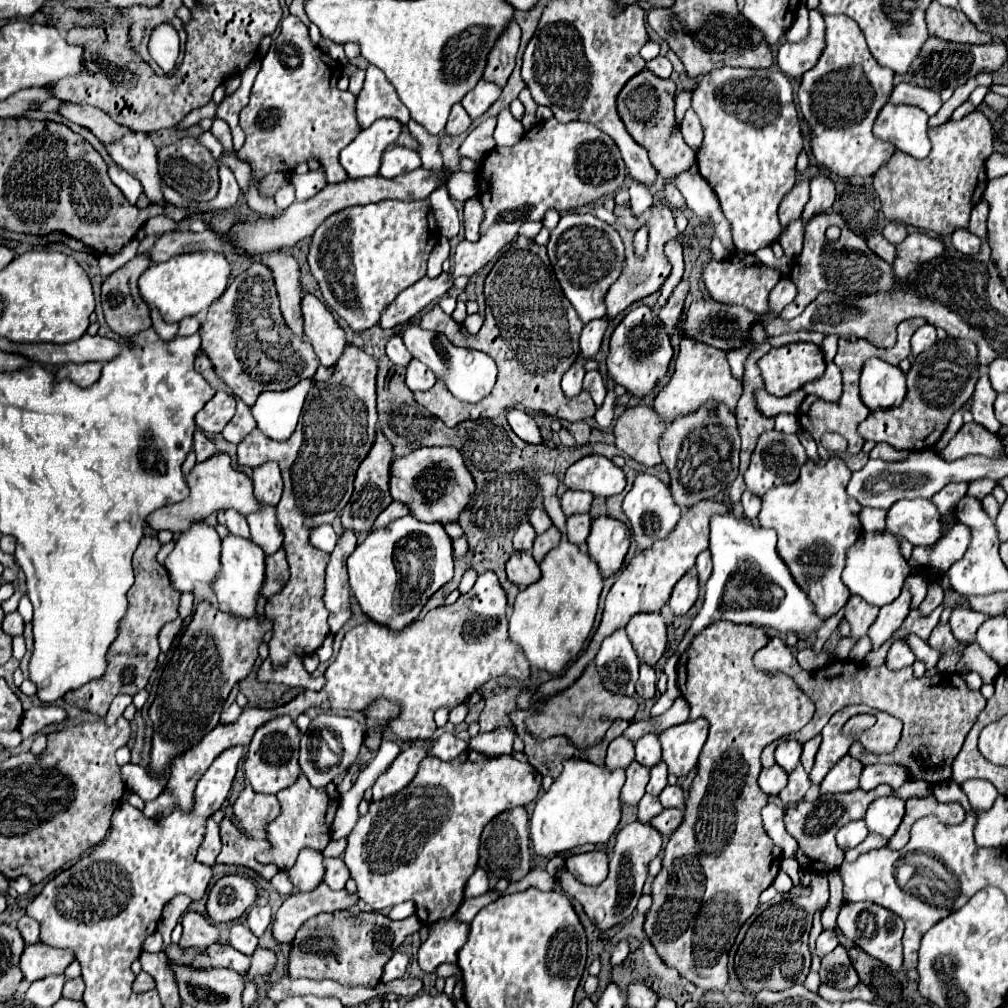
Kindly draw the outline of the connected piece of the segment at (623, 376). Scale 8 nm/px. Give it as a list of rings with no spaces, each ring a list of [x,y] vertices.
[[[639,306],[631,310],[613,330],[607,356],[607,370],[617,384],[627,388],[627,392],[631,392],[635,398],[643,398],[645,394],[653,392],[657,380],[667,374],[671,358],[673,358],[673,348],[663,322],[649,306]]]

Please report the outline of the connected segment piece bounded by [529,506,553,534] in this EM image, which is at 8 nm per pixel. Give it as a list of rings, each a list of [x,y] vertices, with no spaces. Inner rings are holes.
[[[539,506],[539,508],[535,508],[535,512],[531,514],[531,518],[529,518],[529,522],[531,522],[531,526],[535,528],[535,532],[537,534],[541,534],[541,532],[545,532],[547,528],[551,528],[553,524],[551,524],[551,520],[549,520],[549,516],[547,516],[547,512]]]

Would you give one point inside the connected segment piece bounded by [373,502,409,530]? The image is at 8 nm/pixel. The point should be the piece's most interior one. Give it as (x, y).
(395, 510)

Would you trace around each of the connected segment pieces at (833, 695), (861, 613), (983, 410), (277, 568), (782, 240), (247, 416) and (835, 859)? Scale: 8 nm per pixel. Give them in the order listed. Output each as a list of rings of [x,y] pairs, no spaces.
[[[777,636],[771,638],[771,642],[755,654],[755,666],[765,672],[785,672],[799,684],[799,688],[807,688],[807,694],[817,704],[813,720],[803,730],[797,732],[799,742],[807,742],[813,736],[817,736],[823,730],[829,716],[835,714],[839,708],[845,708],[849,704],[865,704],[879,712],[887,712],[899,718],[903,722],[903,734],[891,754],[873,754],[861,748],[857,750],[855,756],[859,760],[865,760],[865,766],[899,764],[907,768],[909,780],[925,780],[929,784],[937,782],[933,780],[931,772],[935,770],[951,772],[953,760],[961,752],[965,736],[973,728],[979,712],[985,708],[985,698],[979,692],[969,690],[965,680],[961,676],[957,678],[955,674],[915,678],[911,666],[895,672],[885,664],[877,668],[869,668],[869,666],[857,666],[855,662],[847,662],[847,660],[843,662],[833,660],[825,668],[819,668],[817,672],[807,672],[797,664],[791,648]]]
[[[859,596],[849,598],[849,602],[845,604],[845,620],[851,624],[853,638],[865,636],[867,628],[875,622],[875,616],[877,616],[877,608],[863,602]]]
[[[983,374],[975,386],[975,392],[973,392],[973,402],[971,402],[971,414],[973,414],[973,422],[983,426],[985,430],[993,432],[993,434],[999,434],[1001,430],[1001,424],[995,420],[995,414],[993,414],[993,402],[995,402],[995,396],[997,392],[991,388],[989,384],[989,376]]]
[[[277,550],[275,554],[267,556],[267,584],[263,584],[261,596],[277,594],[289,578],[289,566],[285,560],[285,550]]]
[[[793,220],[793,224],[787,224],[787,228],[779,236],[779,244],[785,250],[785,256],[789,260],[795,260],[801,254],[801,246],[803,246],[803,222]]]
[[[239,400],[239,408],[233,416],[233,420],[223,428],[223,438],[227,442],[233,442],[233,444],[239,444],[253,428],[255,428],[255,418],[251,416],[251,410],[243,404],[243,400]]]
[[[877,786],[875,790],[871,792],[865,792],[865,790],[853,790],[853,792],[847,792],[847,794],[821,794],[815,802],[807,802],[807,800],[801,800],[795,808],[791,808],[787,814],[785,814],[785,828],[789,826],[789,834],[797,840],[799,848],[797,848],[797,862],[801,866],[801,870],[805,872],[821,872],[821,874],[829,874],[831,870],[839,868],[843,858],[845,858],[845,852],[837,848],[835,844],[835,834],[837,830],[847,824],[847,822],[853,822],[853,820],[861,820],[867,812],[867,806],[881,798],[881,796],[891,796],[893,790],[889,786]]]

